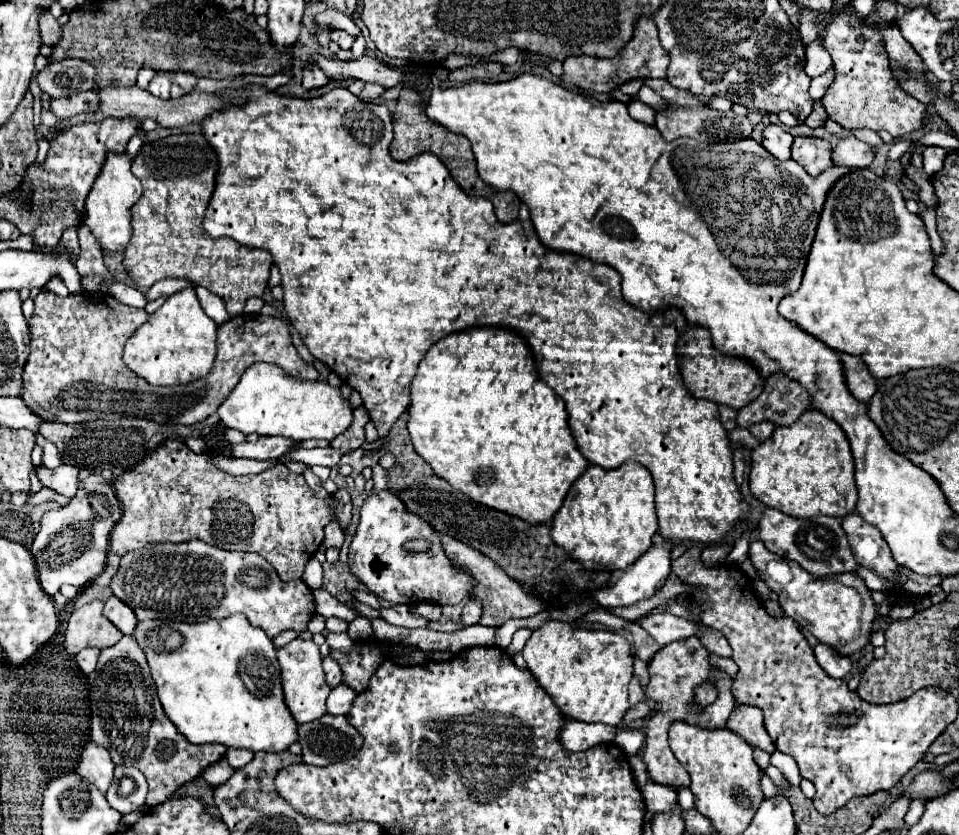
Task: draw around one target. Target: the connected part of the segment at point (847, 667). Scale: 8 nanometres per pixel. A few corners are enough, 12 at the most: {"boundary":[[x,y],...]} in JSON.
{"boundary":[[827,644],[815,646],[819,666],[833,678],[851,672],[851,658]]}

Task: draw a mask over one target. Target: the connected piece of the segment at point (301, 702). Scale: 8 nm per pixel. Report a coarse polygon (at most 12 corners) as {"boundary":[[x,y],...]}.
{"boundary":[[297,638],[277,650],[291,716],[325,714],[331,688],[319,646]]}

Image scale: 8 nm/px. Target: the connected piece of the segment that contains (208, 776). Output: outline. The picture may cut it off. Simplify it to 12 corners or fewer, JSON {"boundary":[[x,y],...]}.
{"boundary":[[223,758],[201,776],[211,786],[227,782],[235,768]]}

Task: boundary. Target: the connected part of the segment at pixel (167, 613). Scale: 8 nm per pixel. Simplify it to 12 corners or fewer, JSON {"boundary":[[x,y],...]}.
{"boundary":[[201,540],[125,552],[137,620],[307,630],[303,580]]}

